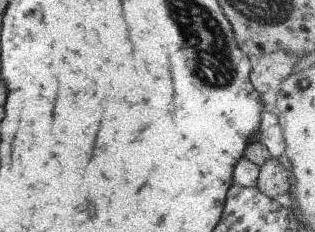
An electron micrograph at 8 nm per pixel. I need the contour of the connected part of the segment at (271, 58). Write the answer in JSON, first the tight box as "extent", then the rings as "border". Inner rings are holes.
{"extent":[248,50,296,105],"border":[[[279,50],[257,57],[248,77],[263,104],[275,105],[281,81],[291,73],[296,60],[293,55]]]}

